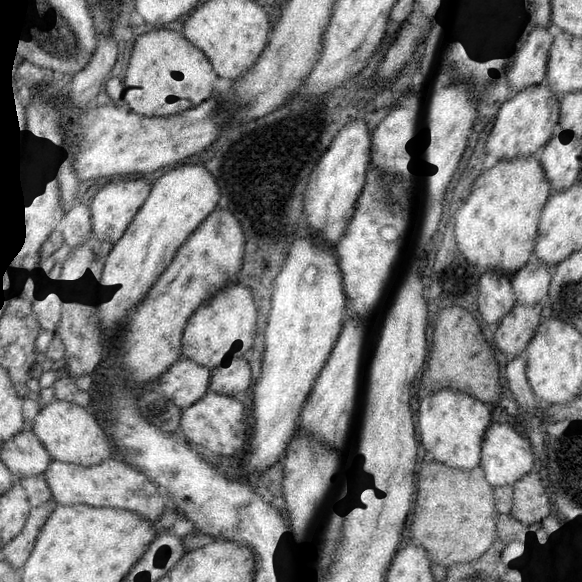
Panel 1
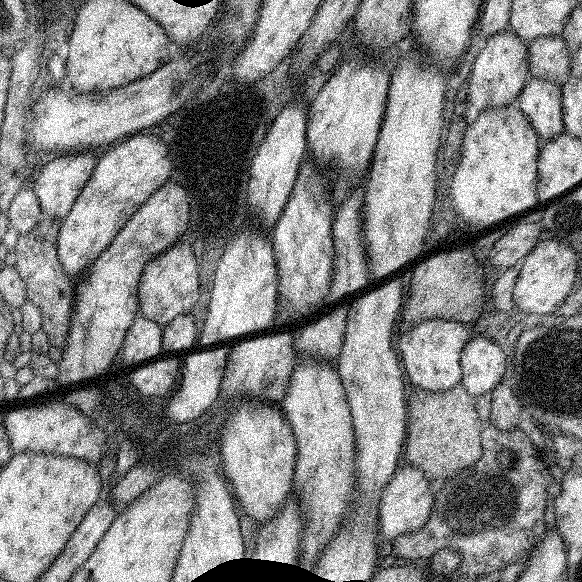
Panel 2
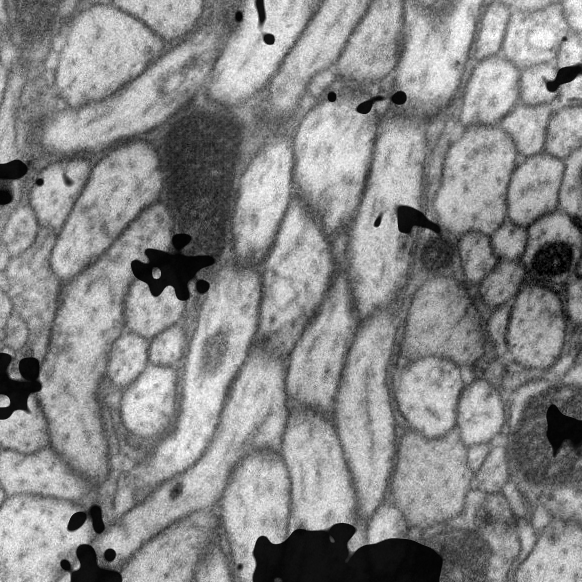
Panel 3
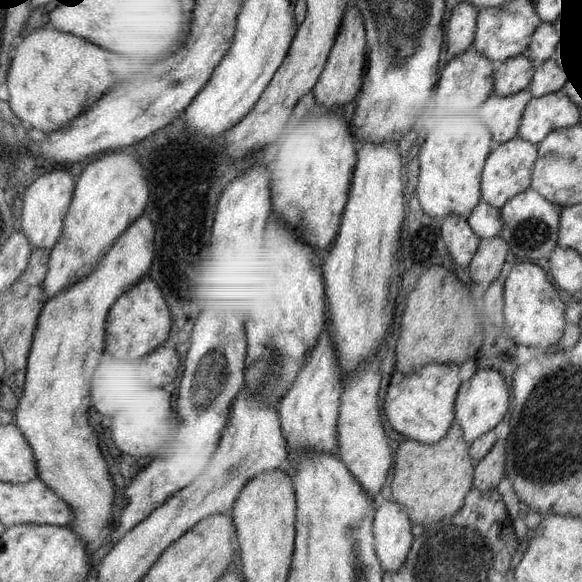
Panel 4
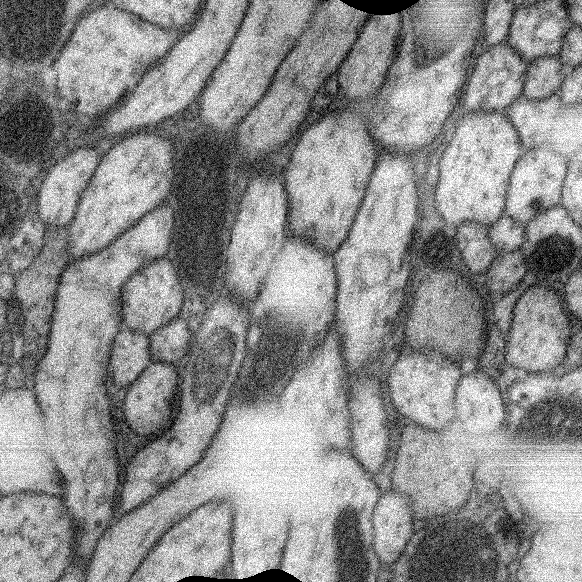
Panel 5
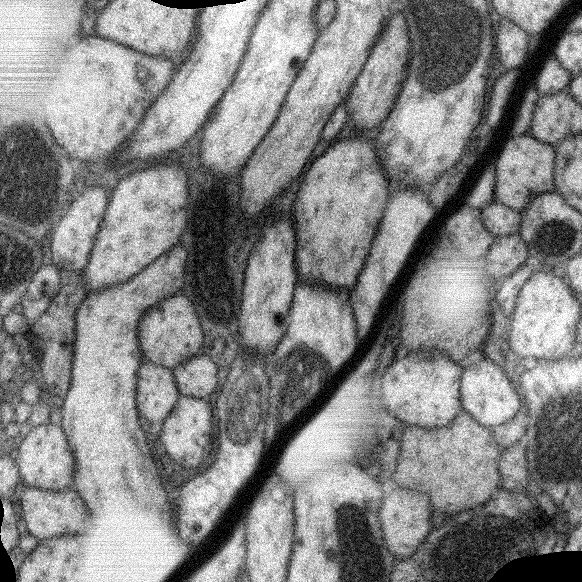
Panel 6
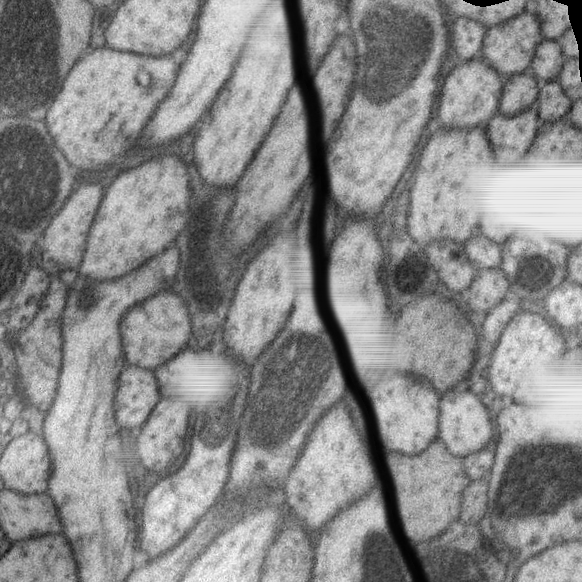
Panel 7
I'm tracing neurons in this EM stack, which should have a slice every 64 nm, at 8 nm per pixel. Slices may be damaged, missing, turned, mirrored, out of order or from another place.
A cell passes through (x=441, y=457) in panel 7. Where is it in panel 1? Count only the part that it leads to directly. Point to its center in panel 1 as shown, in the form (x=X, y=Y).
(x=454, y=517)

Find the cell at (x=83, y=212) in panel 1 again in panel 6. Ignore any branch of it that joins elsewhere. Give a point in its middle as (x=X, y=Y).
(x=46, y=284)

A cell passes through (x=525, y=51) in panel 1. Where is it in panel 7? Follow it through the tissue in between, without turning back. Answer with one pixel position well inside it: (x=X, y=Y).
(x=468, y=35)

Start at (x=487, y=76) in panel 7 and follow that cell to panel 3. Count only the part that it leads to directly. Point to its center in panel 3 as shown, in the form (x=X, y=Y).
(x=493, y=90)

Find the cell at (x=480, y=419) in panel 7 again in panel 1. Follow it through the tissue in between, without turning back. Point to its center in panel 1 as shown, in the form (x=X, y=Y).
(x=506, y=455)

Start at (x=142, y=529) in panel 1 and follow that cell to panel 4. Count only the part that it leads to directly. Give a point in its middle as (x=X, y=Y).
(x=34, y=569)

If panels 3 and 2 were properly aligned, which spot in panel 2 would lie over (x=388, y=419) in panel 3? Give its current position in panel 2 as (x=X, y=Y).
(x=397, y=380)

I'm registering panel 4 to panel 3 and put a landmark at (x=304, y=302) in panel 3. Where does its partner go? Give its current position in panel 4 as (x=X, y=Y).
(x=294, y=329)

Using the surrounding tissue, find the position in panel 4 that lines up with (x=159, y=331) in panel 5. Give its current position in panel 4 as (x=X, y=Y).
(x=146, y=356)

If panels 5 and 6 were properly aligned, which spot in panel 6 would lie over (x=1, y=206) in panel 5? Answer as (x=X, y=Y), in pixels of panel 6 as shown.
(x=11, y=255)

